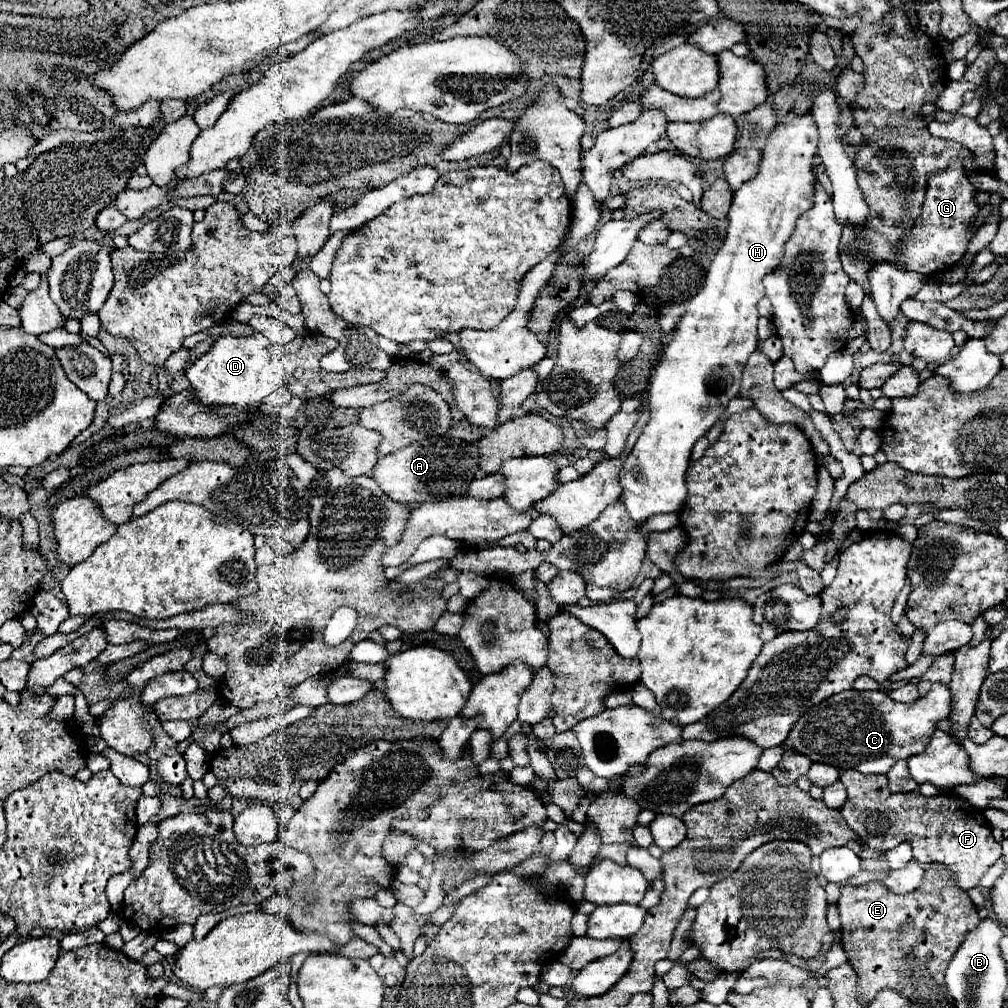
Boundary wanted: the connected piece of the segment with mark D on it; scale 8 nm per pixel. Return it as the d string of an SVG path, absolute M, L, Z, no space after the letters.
M253 332L249 336L223 336L215 340L213 348L205 356L201 356L185 372L185 376L195 388L199 400L207 406L235 404L239 408L245 408L245 406L255 408L261 404L263 398L267 398L271 392L275 392L287 382L281 360L275 358L269 348L271 348L271 342L259 332Z

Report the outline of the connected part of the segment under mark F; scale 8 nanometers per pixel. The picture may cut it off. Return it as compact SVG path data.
M845 770L841 782L849 792L841 814L869 848L885 852L901 842L909 842L913 846L913 858L921 866L947 866L961 890L975 888L989 866L1001 856L1001 844L995 842L987 818L981 816L979 808L959 796L937 794L927 798L919 792L891 794L883 774L861 774L857 770Z

